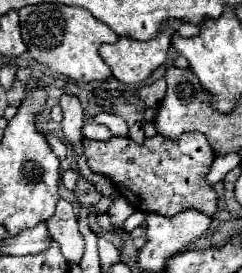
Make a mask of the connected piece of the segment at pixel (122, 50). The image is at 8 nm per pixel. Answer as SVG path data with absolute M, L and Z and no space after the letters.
M180 22L166 24L166 30L150 42L118 38L116 44L102 44L100 56L110 66L116 80L124 84L138 84L168 62L172 34L178 32L178 26Z

